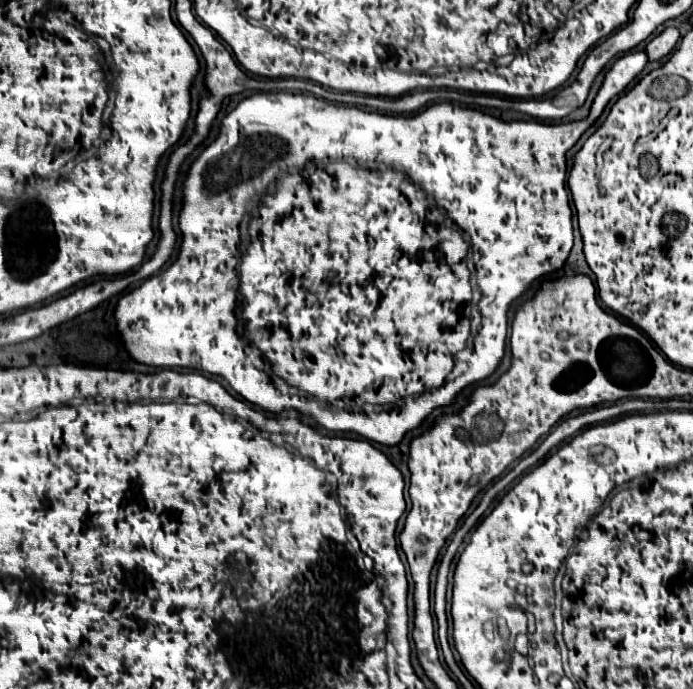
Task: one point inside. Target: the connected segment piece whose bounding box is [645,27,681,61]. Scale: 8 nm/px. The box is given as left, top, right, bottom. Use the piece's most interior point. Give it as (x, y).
(663, 44)

